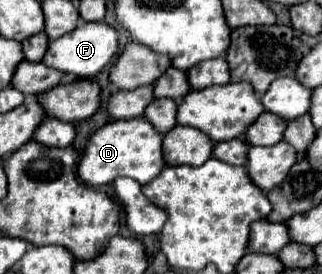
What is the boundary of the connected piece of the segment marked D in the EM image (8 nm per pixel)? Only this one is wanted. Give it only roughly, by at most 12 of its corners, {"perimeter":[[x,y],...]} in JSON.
{"perimeter":[[146,118],[90,134],[78,176],[90,186],[164,168],[162,136]]}

